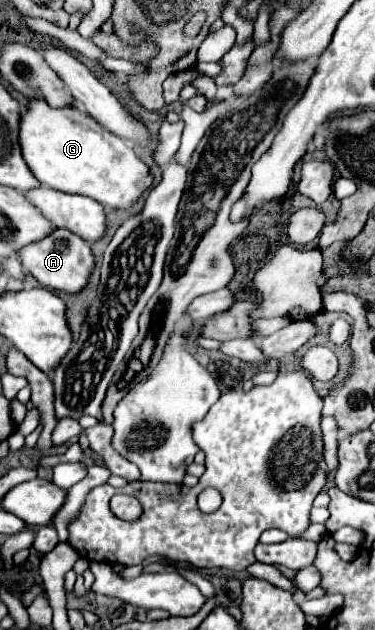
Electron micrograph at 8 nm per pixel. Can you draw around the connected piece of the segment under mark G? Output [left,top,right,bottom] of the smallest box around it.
[19,99,153,209]

